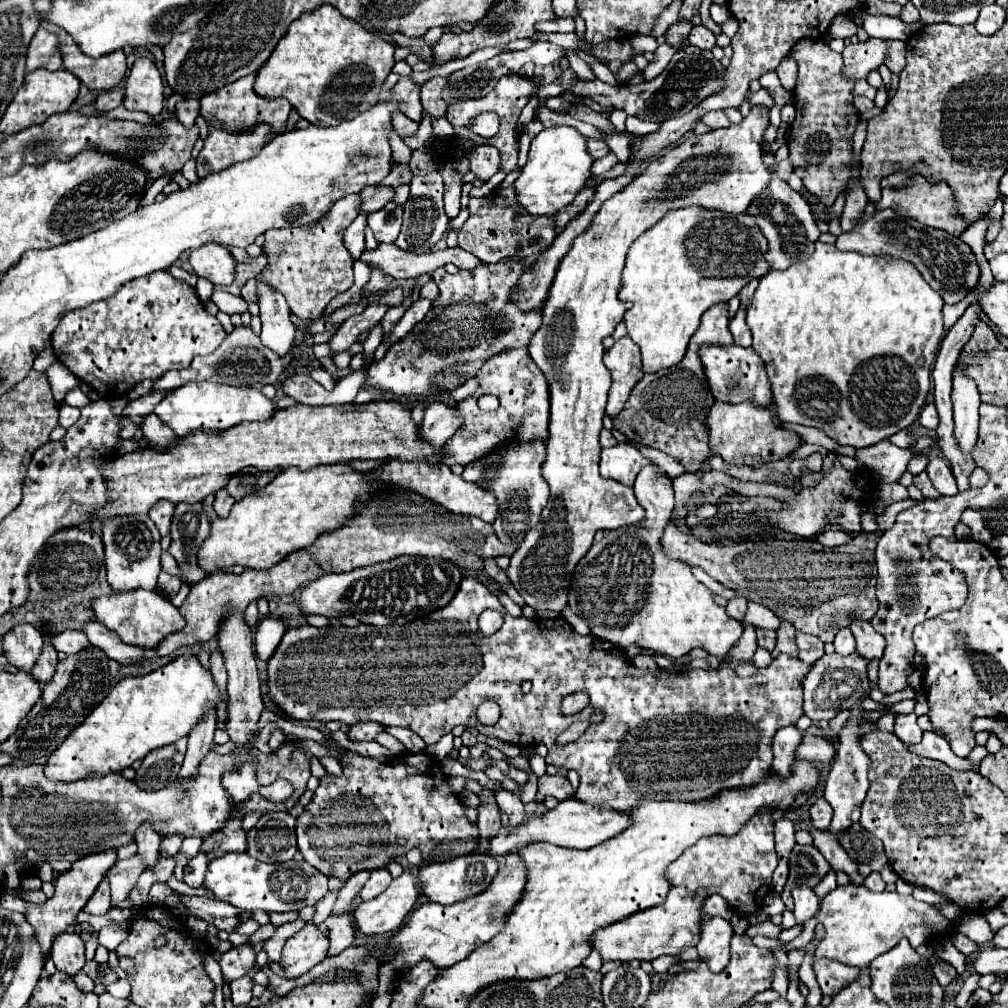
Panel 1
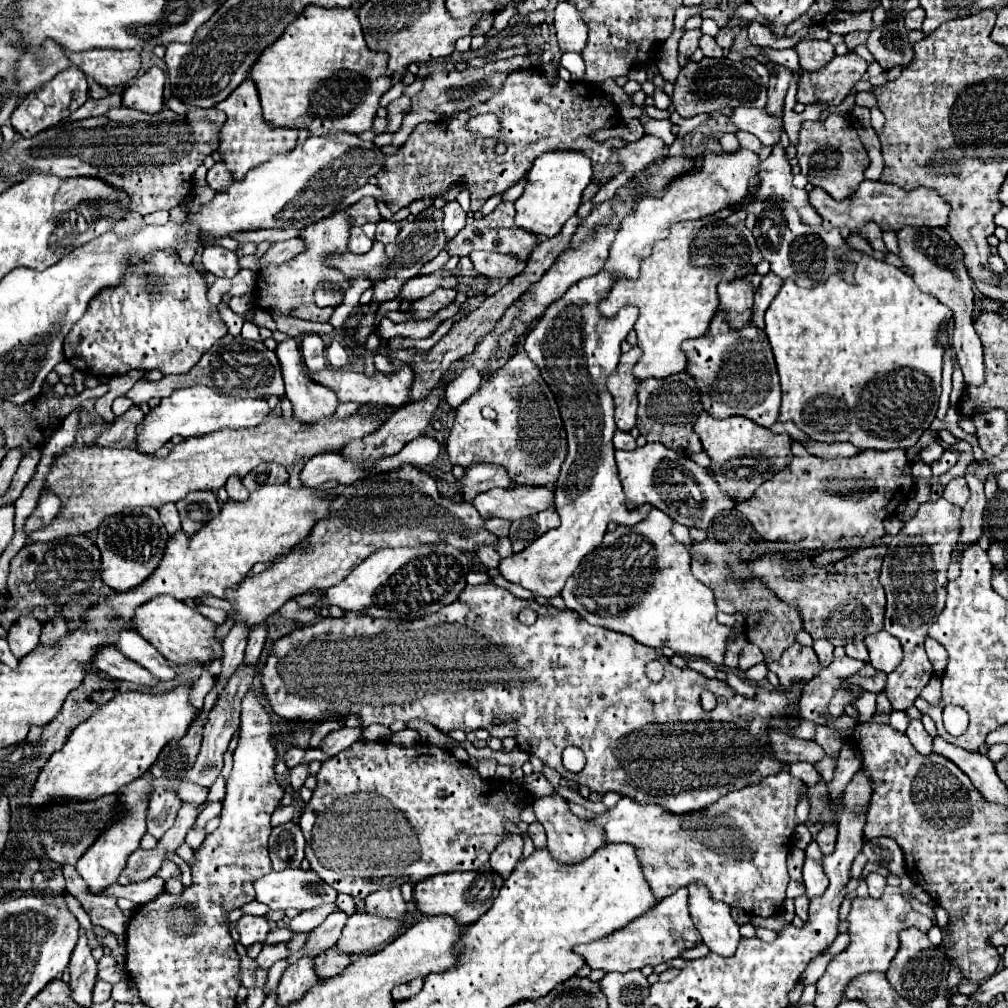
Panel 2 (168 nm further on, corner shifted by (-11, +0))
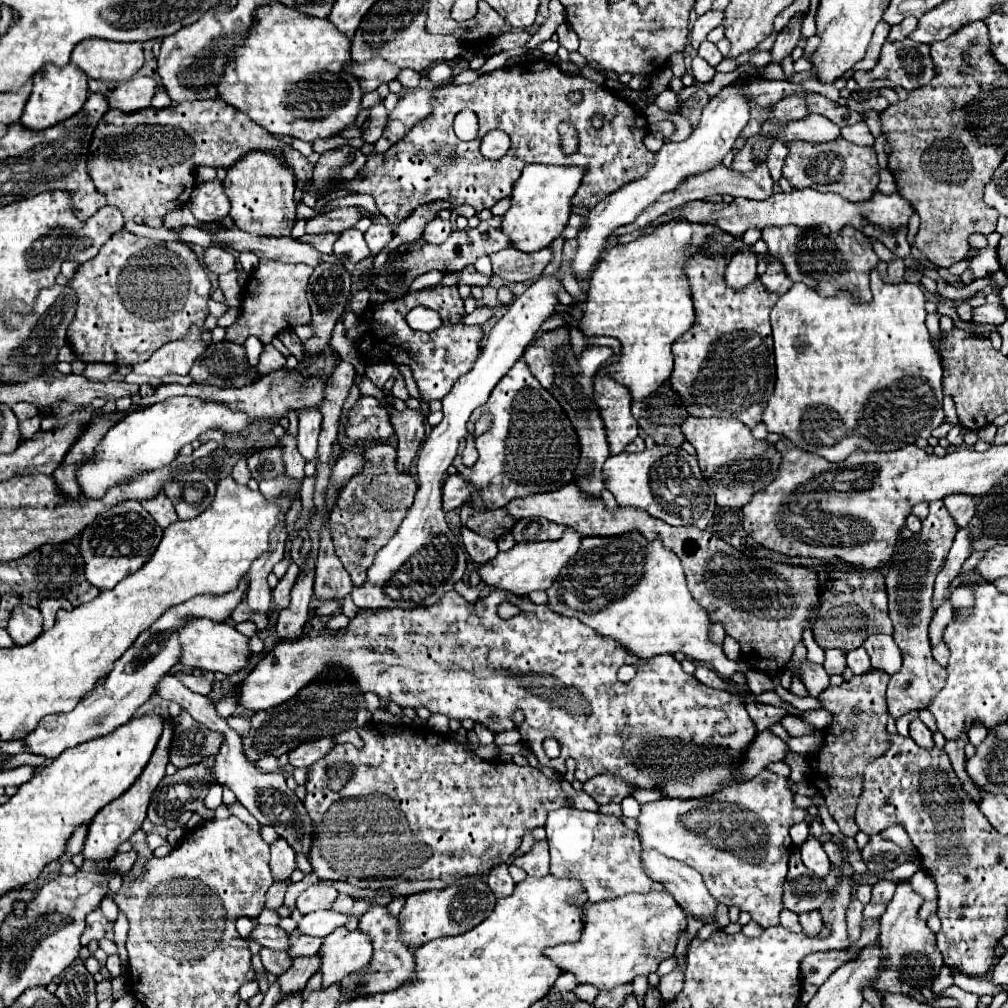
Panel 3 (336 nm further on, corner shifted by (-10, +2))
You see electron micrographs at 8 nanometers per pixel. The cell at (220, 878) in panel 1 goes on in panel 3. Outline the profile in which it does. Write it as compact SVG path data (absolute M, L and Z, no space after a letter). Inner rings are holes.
M313 882L297 896L297 910L301 914L309 914L315 910L327 910L331 902L337 898L337 890L323 882Z

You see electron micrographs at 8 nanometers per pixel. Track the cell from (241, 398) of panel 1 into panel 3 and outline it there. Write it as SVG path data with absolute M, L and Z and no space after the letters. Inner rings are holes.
M173 396L163 402L145 406L137 412L127 414L127 418L119 420L117 426L113 426L105 434L105 438L95 450L95 460L89 460L79 470L81 490L89 498L101 498L109 486L127 480L131 474L149 472L171 464L177 452L185 444L197 440L201 434L209 430L235 434L235 432L243 432L249 426L249 422L251 422L249 414L231 410L231 406L223 402L205 402L195 396Z

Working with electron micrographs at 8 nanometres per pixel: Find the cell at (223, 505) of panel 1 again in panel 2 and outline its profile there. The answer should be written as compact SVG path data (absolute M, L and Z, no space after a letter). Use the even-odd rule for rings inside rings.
M230 476L230 478L228 478L226 492L228 492L228 496L234 498L234 500L246 500L248 494L250 494L238 476Z

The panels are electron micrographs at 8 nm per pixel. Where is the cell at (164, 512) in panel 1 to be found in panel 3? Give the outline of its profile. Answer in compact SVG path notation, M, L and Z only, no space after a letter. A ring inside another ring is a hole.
M161 492L159 498L153 498L153 500L145 500L143 502L143 508L159 522L161 528L167 528L169 524L177 522L177 514L175 514L175 508L171 504L171 500Z

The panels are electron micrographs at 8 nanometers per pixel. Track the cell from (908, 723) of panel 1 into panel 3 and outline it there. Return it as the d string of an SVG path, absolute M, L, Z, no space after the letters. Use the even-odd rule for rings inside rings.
M915 718L913 722L911 722L911 732L909 732L909 736L921 746L921 748L925 748L925 750L931 750L935 744L933 744L933 738L931 738L931 730L919 720L919 718Z

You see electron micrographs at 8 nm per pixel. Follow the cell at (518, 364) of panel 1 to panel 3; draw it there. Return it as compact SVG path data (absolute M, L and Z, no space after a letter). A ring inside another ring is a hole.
M523 360L515 362L515 366L499 380L487 404L471 414L467 424L469 432L473 432L475 422L485 410L491 416L491 424L487 432L475 438L479 450L477 464L471 468L463 464L461 454L465 450L465 440L459 442L459 452L453 462L467 482L471 480L477 488L485 488L481 496L469 498L469 504L475 508L499 508L513 498L551 492L571 482L573 466L579 460L577 434L559 402L533 378Z

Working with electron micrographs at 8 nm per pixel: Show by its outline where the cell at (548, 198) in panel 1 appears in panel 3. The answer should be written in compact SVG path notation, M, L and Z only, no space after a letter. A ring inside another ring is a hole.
M527 164L521 178L511 192L511 208L503 216L503 232L509 234L511 244L523 252L535 252L547 248L567 226L571 214L571 198L583 180L581 166L549 166Z

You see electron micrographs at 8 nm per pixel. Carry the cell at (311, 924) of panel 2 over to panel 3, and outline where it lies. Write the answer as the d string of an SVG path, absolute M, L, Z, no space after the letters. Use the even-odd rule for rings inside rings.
M339 894L337 900L333 902L331 910L335 910L335 912L347 912L353 904L355 904L355 900L353 900L351 896L347 896L347 894Z

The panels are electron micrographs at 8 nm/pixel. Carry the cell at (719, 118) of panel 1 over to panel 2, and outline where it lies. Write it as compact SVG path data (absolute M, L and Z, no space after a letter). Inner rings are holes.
M736 108L732 122L750 134L754 134L764 146L774 146L780 142L784 132L782 118L768 114L764 108Z

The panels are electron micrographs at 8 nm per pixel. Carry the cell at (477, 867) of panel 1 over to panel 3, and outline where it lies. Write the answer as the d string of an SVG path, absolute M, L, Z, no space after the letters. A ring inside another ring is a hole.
M451 884L443 890L429 890L429 892L419 892L407 896L407 902L401 910L399 924L401 924L401 940L409 948L423 946L429 940L443 938L443 936L457 936L473 926L481 924L493 910L495 906L495 894L491 892L475 892L469 890L465 884Z

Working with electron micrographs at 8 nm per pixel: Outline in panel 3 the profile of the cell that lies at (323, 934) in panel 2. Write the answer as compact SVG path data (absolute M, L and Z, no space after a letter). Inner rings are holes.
M319 954L313 956L301 956L293 958L291 968L281 974L279 986L281 986L281 996L291 994L291 992L301 992L307 984L307 980L319 970Z

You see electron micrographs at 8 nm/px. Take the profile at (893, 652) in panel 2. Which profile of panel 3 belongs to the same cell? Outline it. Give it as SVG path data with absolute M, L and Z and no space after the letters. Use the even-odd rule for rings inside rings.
M873 634L865 640L863 648L871 658L871 666L875 670L883 670L887 674L895 674L901 668L901 650L895 646L893 636Z

